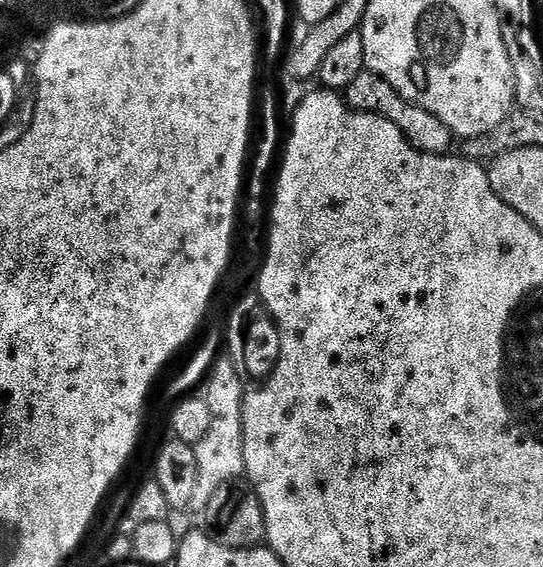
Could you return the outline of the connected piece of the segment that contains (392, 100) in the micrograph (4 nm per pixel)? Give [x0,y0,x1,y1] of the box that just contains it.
[343,71,455,157]

